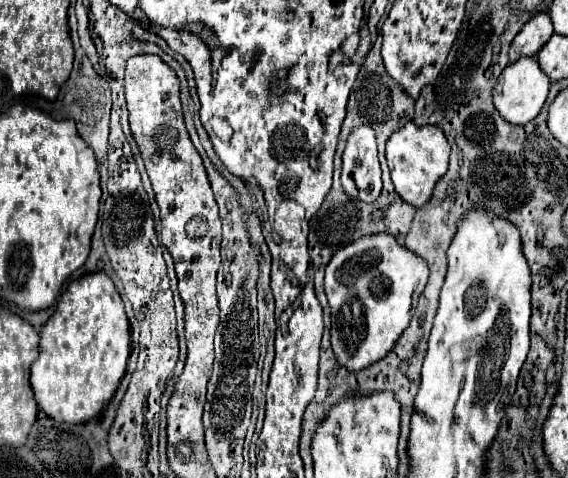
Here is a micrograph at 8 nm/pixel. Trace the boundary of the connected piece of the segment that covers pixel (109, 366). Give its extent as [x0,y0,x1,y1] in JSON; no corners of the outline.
[30,273,130,423]

